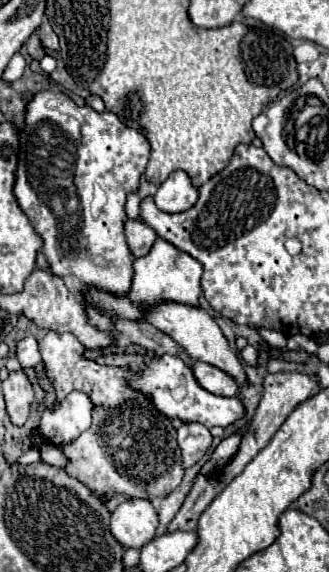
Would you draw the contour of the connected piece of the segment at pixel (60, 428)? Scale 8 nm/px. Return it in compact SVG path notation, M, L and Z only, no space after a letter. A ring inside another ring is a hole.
M73 392L59 404L57 410L51 406L41 406L41 420L39 420L39 434L55 444L65 444L77 438L83 430L91 426L91 410L93 404L81 392Z

